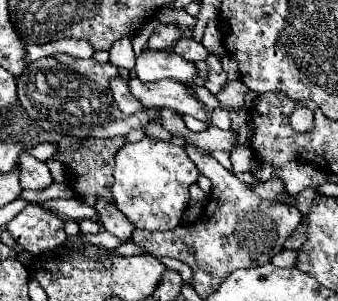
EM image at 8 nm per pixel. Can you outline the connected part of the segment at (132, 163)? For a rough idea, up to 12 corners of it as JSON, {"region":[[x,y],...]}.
{"region":[[143,137],[115,155],[115,207],[169,231],[199,171],[183,147]]}

